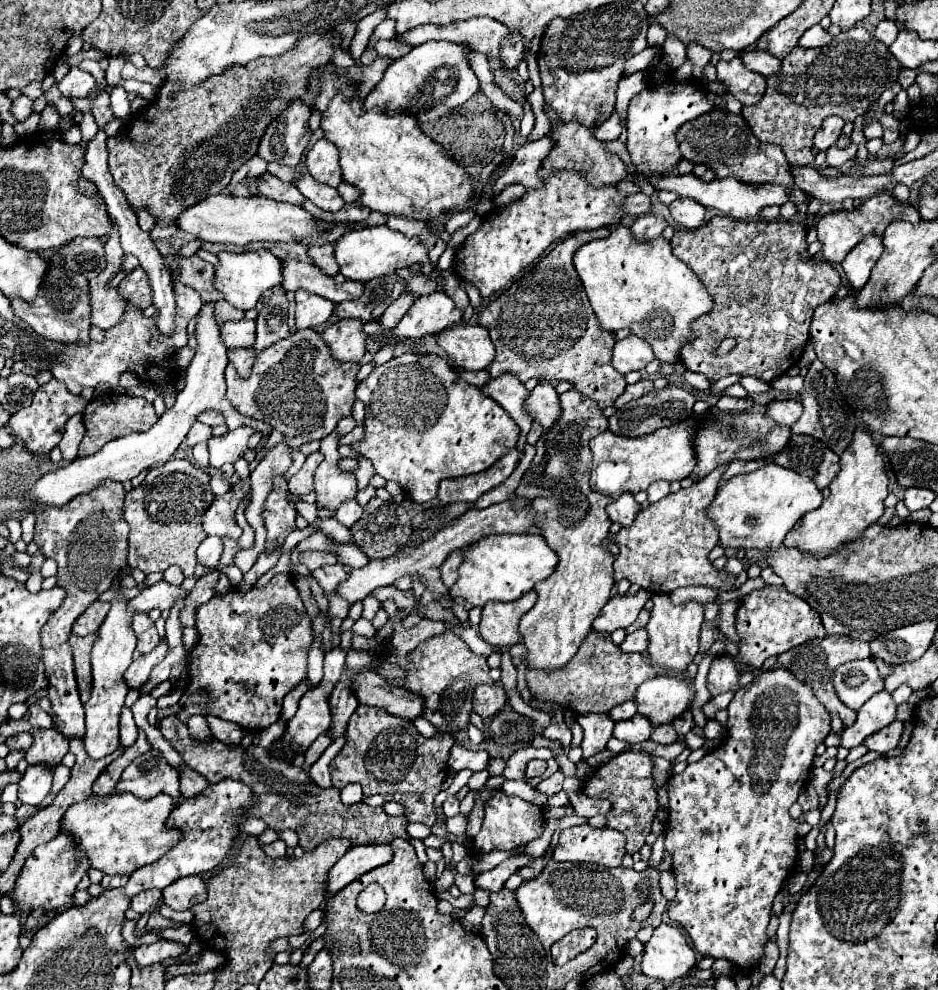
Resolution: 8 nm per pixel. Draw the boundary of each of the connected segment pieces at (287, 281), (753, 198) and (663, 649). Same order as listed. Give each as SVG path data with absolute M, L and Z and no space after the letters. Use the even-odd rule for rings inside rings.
M286 259L286 275L282 287L286 291L296 291L296 289L306 289L310 293L318 293L332 303L342 303L342 301L352 301L360 299L360 291L364 289L362 283L358 281L346 281L342 285L336 285L332 277L324 275L320 269L300 263L294 259Z
M666 175L662 183L652 183L656 189L666 189L666 191L676 191L678 195L690 197L704 207L716 207L724 215L730 215L734 219L742 221L754 221L758 211L768 205L784 205L786 203L786 187L750 187L744 183L738 183L736 179L722 179L722 181L712 181L712 183L702 183L698 177L690 175Z
M666 593L652 595L652 601L654 601L652 615L645 627L649 636L647 653L657 668L658 675L669 673L669 669L686 671L688 663L698 653L698 635L700 635L700 627L704 623L704 605L698 601L674 605ZM690 611L692 611L692 615L686 615Z

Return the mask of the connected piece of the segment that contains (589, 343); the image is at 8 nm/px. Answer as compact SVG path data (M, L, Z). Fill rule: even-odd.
M602 227L566 237L536 267L514 281L484 309L478 309L478 323L488 329L496 347L496 357L486 369L492 377L510 373L522 383L532 377L540 381L570 381L576 391L598 401L600 409L610 407L622 395L628 383L612 367L614 333L602 331L574 269L574 253L582 245L608 235L610 231Z

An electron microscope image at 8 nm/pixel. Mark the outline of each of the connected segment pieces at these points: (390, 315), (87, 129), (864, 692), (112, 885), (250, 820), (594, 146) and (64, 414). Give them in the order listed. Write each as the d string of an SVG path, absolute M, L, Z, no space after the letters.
M402 293L402 295L384 311L384 315L378 319L378 325L380 325L382 329L394 329L394 327L400 323L400 319L406 315L406 311L410 309L412 303L414 303L412 293Z
M90 113L84 115L84 119L82 119L82 123L80 123L80 131L82 131L82 141L80 141L80 145L86 149L88 143L90 143L90 139L94 139L94 135L98 133L98 125L96 125L96 121L94 121L94 117L92 117Z
M858 659L838 667L834 675L834 689L844 705L858 711L872 695L884 689L884 679L872 659Z
M104 875L100 885L102 889L116 889L116 887L124 887L126 881L128 881L128 875Z
M246 817L238 823L238 829L242 835L256 835L258 837L266 829L266 823L258 817Z
M572 119L572 121L562 121L558 125L550 127L550 133L546 135L554 147L548 153L548 157L544 159L544 167L554 171L554 169L574 169L574 171L582 171L586 173L586 179L592 185L616 185L618 181L622 181L626 177L626 167L622 163L622 159L606 149L606 143L594 137L594 131L584 127L580 121Z
M52 379L50 383L38 387L38 391L34 393L34 399L32 399L32 405L18 411L16 415L10 417L8 425L12 427L12 433L16 437L20 437L24 441L24 445L32 451L32 453L50 453L62 439L62 433L64 433L64 425L66 421L76 415L76 413L82 413L86 407L88 407L88 399L82 397L82 395L72 395L66 391L66 385L62 385L60 381Z

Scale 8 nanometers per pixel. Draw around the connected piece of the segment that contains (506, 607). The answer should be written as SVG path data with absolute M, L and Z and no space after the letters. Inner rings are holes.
M528 591L516 601L500 603L490 601L482 609L482 621L480 621L480 637L494 645L494 647L510 647L514 643L520 643L520 631L518 623L524 613L528 613L536 603L536 591Z

